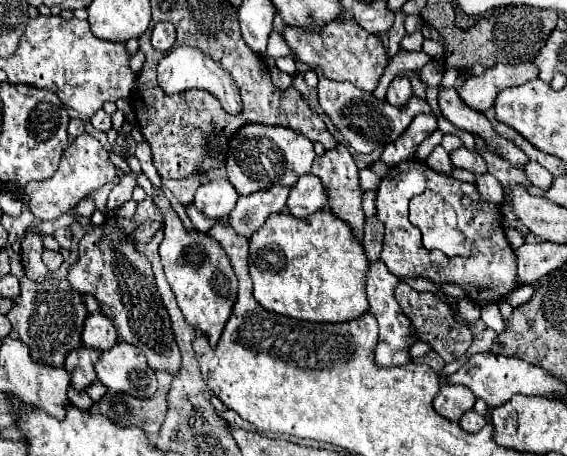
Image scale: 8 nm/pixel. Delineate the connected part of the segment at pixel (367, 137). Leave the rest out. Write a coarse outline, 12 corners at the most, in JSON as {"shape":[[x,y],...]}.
{"shape":[[324,77],[324,113],[360,155],[398,139],[430,105],[374,101],[352,83]]}

